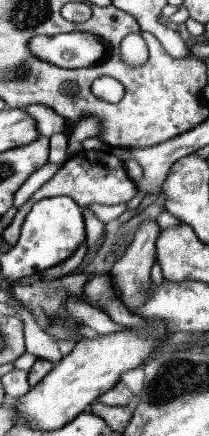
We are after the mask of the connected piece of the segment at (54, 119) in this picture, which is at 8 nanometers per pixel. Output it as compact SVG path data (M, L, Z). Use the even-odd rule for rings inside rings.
M33 104L33 106L27 108L27 114L35 120L35 126L37 126L39 134L43 134L43 136L47 136L47 138L49 138L51 134L55 134L55 132L67 134L67 132L65 132L65 120L63 120L61 116L57 116L53 110L41 108L39 104Z

